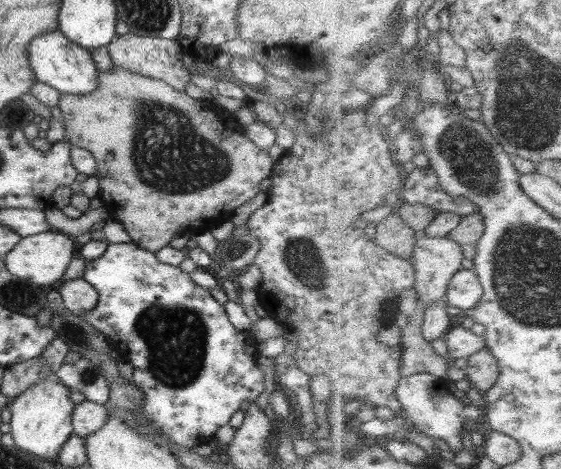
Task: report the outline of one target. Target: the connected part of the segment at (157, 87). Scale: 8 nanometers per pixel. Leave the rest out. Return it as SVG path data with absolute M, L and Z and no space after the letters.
M113 66L108 72L97 71L96 88L85 95L71 95L59 93L57 109L63 120L63 138L70 145L79 146L90 152L96 161L95 171L91 174L98 179L98 194L96 196L102 201L103 206L110 214L110 220L122 224L131 242L143 248L144 251L155 253L166 246L172 236L184 236L198 234L202 230L211 230L218 225L230 221L233 210L244 202L258 194L258 183L268 178L275 161L267 154L266 148L260 149L258 145L252 144L251 140L244 136L244 146L240 144L228 144L228 138L224 138L224 130L230 128L230 132L242 132L242 126L237 125L229 119L216 105L208 100L192 99L185 91L178 92L161 80L146 78L137 75L125 68Z

